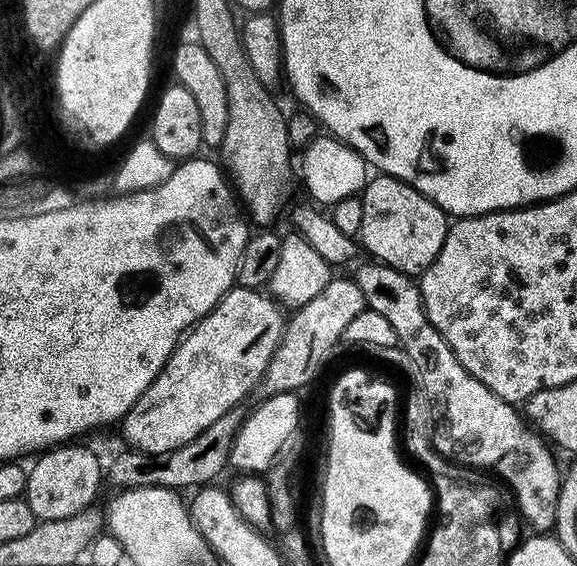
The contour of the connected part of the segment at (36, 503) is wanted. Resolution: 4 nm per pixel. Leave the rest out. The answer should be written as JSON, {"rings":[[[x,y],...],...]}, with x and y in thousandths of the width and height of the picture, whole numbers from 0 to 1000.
{"rings":[[[106,784],[75,797],[57,823],[47,825],[49,846],[42,864],[42,885],[52,890],[62,917],[73,922],[114,919],[135,905],[154,899],[177,859],[177,816],[153,788]]]}

